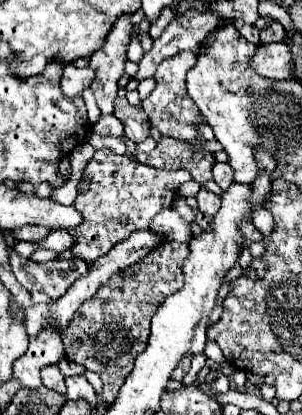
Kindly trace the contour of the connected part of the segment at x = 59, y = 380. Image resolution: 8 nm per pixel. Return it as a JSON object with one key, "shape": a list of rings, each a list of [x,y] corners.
{"shape":[[[47,365],[43,367],[43,373],[41,373],[41,379],[43,379],[43,385],[53,389],[53,391],[59,391],[59,393],[65,393],[65,377],[59,373],[57,365]]]}

